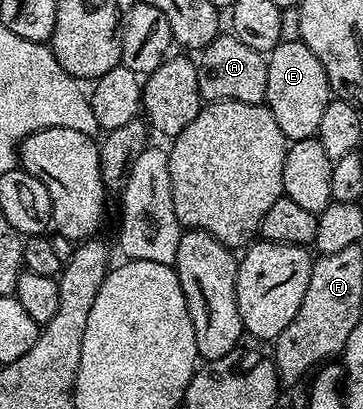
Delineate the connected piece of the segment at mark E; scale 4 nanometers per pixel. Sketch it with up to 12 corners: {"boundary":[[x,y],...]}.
{"boundary":[[299,40],[267,60],[264,102],[289,143],[315,138],[334,97]]}

